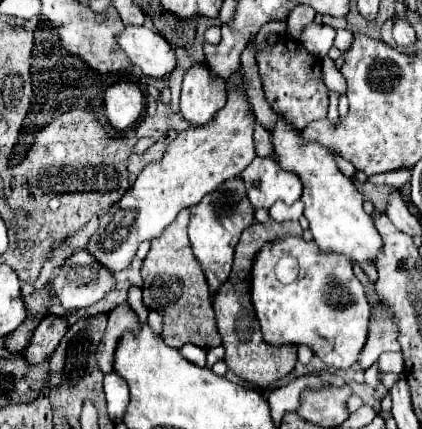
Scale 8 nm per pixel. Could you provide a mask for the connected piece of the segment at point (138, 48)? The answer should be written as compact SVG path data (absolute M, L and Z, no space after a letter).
M126 26L118 36L118 44L148 78L158 80L170 76L178 64L172 46L160 34L152 34L152 30L144 26Z

